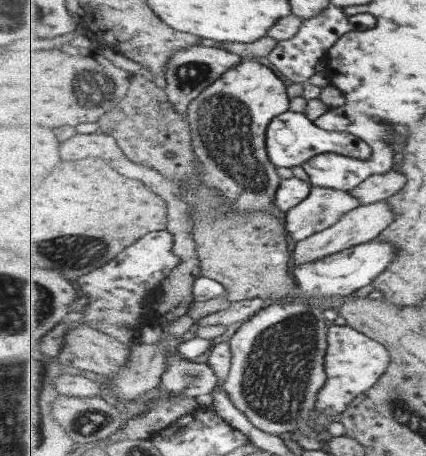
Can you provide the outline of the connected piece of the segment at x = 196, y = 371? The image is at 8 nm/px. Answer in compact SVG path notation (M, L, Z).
M179 351L169 356L169 367L164 373L160 388L164 395L198 397L214 392L218 385L216 371L207 363L192 363L179 357Z

